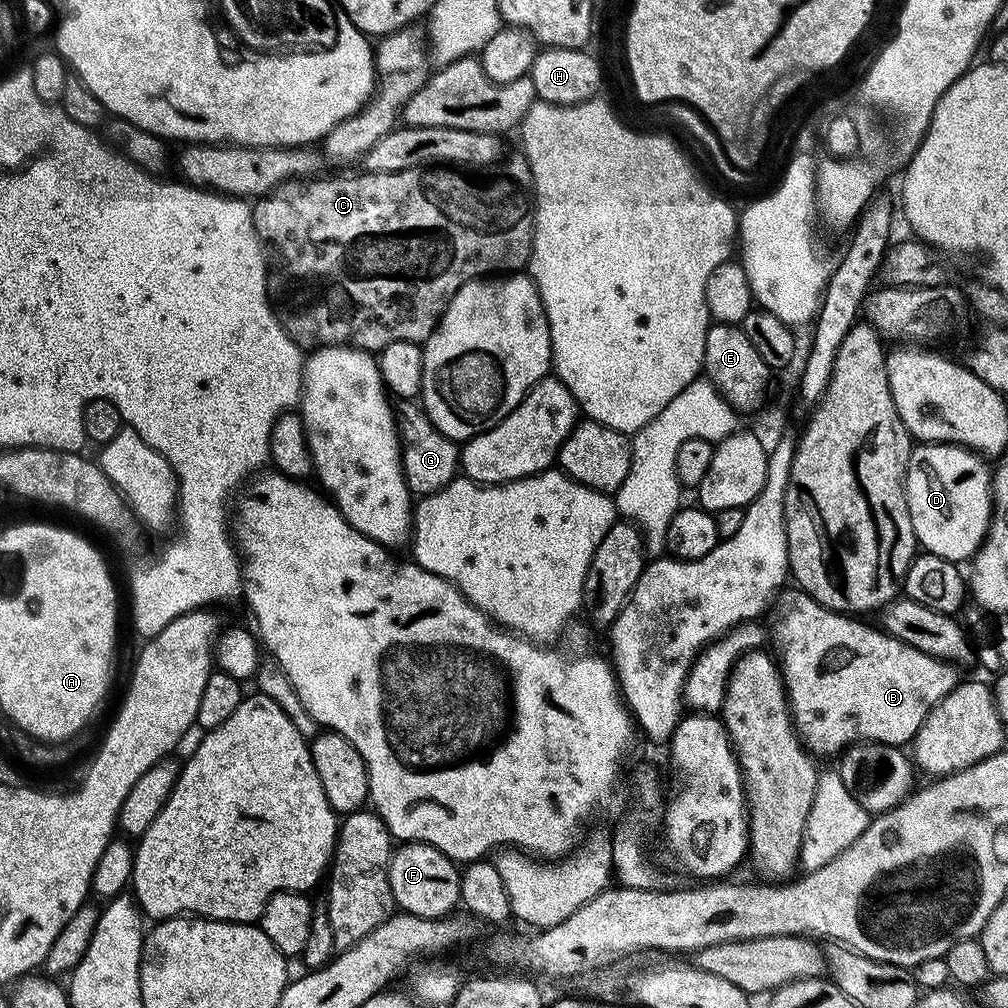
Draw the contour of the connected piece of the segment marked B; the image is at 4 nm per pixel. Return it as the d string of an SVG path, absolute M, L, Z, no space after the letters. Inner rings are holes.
M799 587L790 588L781 591L771 605L770 644L776 647L780 675L784 678L788 706L792 709L792 723L805 748L816 758L836 758L849 744L907 745L916 736L930 709L956 687L957 669L947 660L914 650L914 646L889 636L879 627L863 624L860 621L863 619L822 607Z

